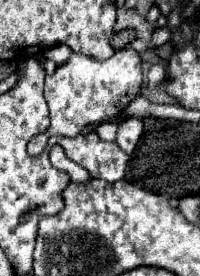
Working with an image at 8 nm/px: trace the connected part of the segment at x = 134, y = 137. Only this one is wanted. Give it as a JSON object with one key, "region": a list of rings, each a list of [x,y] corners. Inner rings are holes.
{"region":[[[128,118],[124,120],[120,126],[118,126],[118,138],[116,138],[116,144],[126,152],[126,154],[132,154],[132,150],[136,148],[140,136],[142,136],[142,130],[144,130],[144,122],[142,118]]]}

